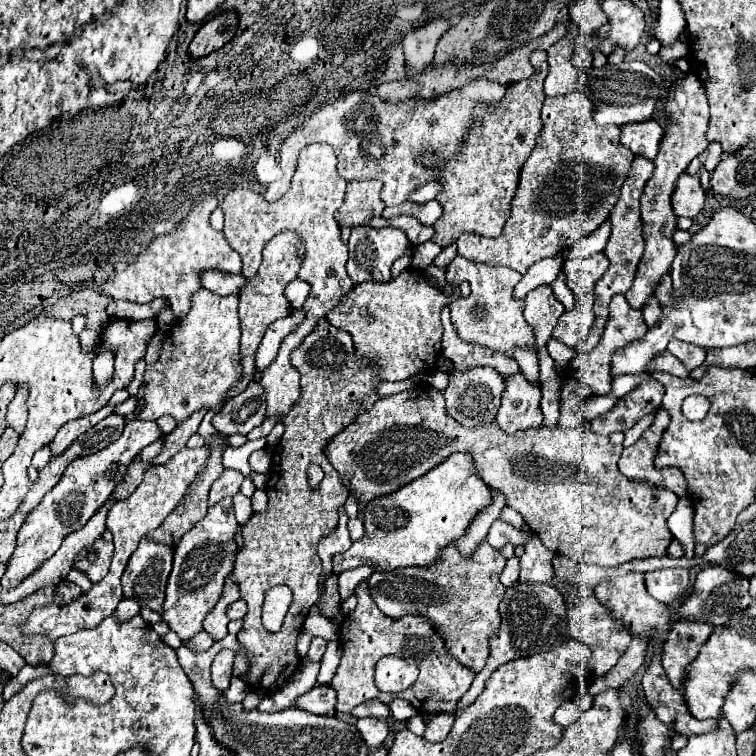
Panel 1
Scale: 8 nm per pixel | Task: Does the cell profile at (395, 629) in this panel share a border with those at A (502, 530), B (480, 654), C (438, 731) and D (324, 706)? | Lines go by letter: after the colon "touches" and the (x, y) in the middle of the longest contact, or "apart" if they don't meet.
A: apart
B: touches (423, 617)
C: touches (444, 712)
D: touches (335, 695)

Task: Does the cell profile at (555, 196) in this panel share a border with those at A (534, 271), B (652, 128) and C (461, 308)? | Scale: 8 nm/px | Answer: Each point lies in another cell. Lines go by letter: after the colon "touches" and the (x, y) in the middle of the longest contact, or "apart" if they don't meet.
A: touches (538, 261)
B: touches (624, 145)
C: touches (490, 263)

